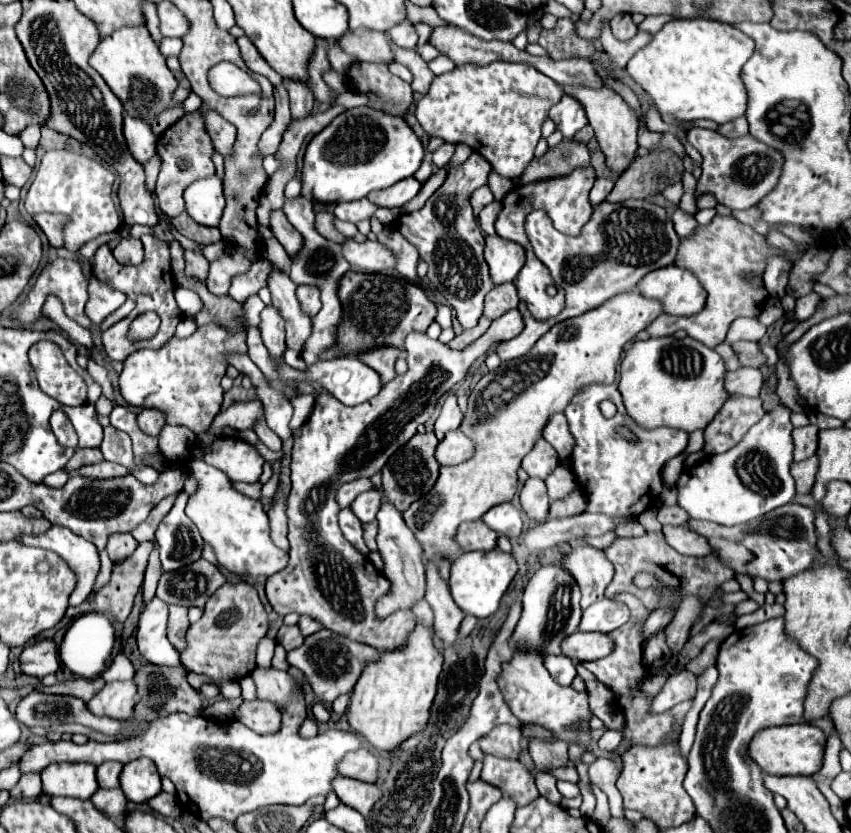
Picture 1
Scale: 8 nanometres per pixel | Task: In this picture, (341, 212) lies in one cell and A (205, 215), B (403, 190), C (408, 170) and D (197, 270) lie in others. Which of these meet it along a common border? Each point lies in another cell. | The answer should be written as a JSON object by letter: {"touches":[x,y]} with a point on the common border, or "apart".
{"A":"apart","B":{"touches":[371,201]},"C":{"touches":[351,201]},"D":"apart"}

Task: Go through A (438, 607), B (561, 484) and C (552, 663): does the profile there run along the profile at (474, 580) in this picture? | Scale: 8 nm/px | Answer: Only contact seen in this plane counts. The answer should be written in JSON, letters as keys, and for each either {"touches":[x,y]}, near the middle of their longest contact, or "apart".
{"A":{"touches":[454,600]},"B":"apart","C":"apart"}

